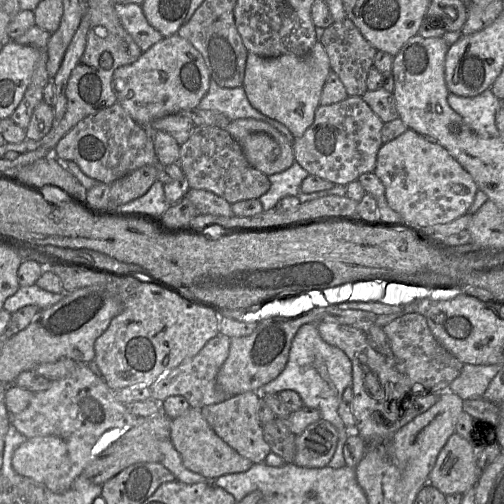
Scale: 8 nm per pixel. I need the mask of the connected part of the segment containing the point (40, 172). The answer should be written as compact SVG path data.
M45 156L18 170L21 180L37 185L55 185L70 195L86 200L87 189L55 156Z

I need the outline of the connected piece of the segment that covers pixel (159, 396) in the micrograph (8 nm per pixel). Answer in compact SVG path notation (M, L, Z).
M219 333L211 338L193 357L185 359L168 373L162 373L150 386L150 397L159 403L171 395L181 395L190 407L202 408L228 399L228 396L217 384L217 374L225 362L230 348L231 338Z

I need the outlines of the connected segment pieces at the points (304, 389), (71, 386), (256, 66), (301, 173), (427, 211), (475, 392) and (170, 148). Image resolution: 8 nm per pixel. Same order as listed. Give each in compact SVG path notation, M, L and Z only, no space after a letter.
M315 322L303 323L297 330L291 344L288 361L282 372L265 384L261 392L278 394L289 389L298 393L304 406L317 409L321 419L333 424L338 431L338 442L328 466L340 468L345 466L343 446L350 434L338 414L338 407L344 390L351 386L352 366L348 356L338 347L326 343L320 336Z
M77 363L75 370L68 376L54 380L45 391L35 392L29 405L20 413L12 416L12 425L28 439L37 436L54 435L62 438L67 445L64 460L48 475L44 487L53 493L64 493L75 479L82 474L91 458L91 451L101 436L115 428L130 427L138 417L132 414L126 404L116 400L112 390L101 376L96 375L86 363Z
M320 41L305 57L285 54L266 58L248 52L243 88L256 110L282 123L294 138L299 138L314 121L323 87L331 71L329 56Z
M294 162L285 171L268 176L270 188L259 198L263 210L274 209L277 203L287 196L298 196L301 192L301 184L308 175L303 167Z
M411 129L382 144L377 153L373 173L385 187L385 197L390 208L396 211L403 221L422 228L449 223L461 217L467 212L479 190L472 176L444 147Z
M462 364L458 376L449 382L450 391L462 400L482 398L491 379L500 369L500 364Z
M177 34L163 38L132 64L115 70L112 88L119 103L135 122L150 135L158 161L165 167L177 163L180 145L169 134L156 131L150 124L167 115L198 107L210 87L210 74L201 53Z

